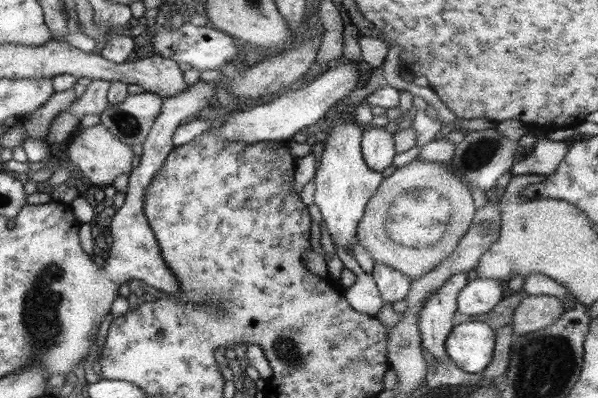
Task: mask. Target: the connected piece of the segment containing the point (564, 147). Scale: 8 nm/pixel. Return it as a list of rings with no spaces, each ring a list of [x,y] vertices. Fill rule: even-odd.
[[[546,134],[539,136],[537,143],[532,147],[531,157],[527,157],[512,166],[510,173],[513,176],[535,174],[547,178],[557,171],[570,149],[569,144],[566,144],[565,141],[549,140]]]

